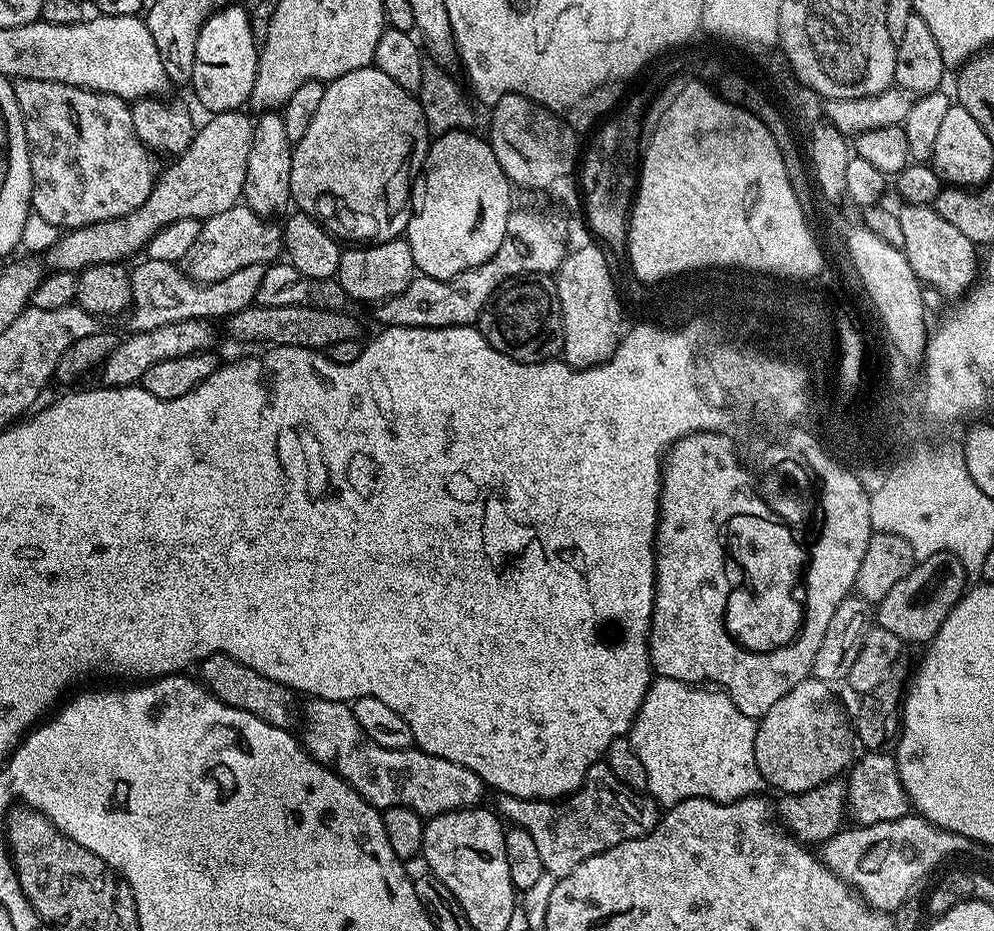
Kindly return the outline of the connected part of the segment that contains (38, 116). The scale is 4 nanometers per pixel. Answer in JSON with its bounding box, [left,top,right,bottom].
[12,80,158,230]

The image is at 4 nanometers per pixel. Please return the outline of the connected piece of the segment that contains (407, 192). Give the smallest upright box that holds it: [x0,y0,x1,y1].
[290,66,430,244]

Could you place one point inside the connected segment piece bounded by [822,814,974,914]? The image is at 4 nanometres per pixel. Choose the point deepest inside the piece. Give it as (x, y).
(882, 862)

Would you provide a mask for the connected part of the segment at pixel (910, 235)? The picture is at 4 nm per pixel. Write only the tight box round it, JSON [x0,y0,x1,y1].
[896,203,978,297]

